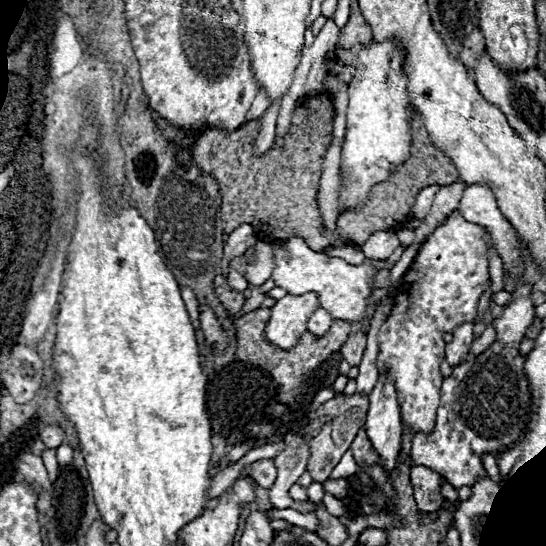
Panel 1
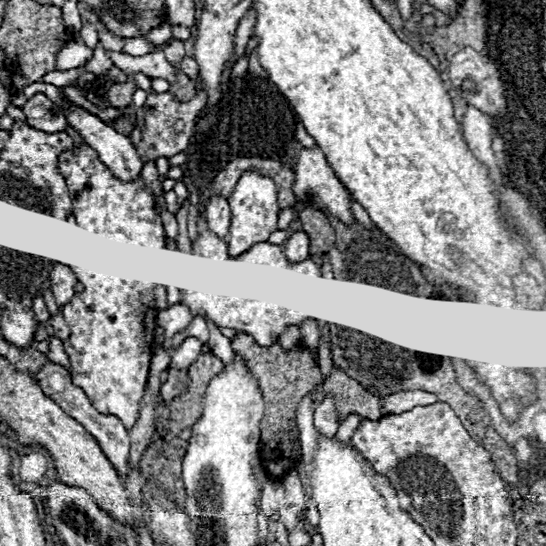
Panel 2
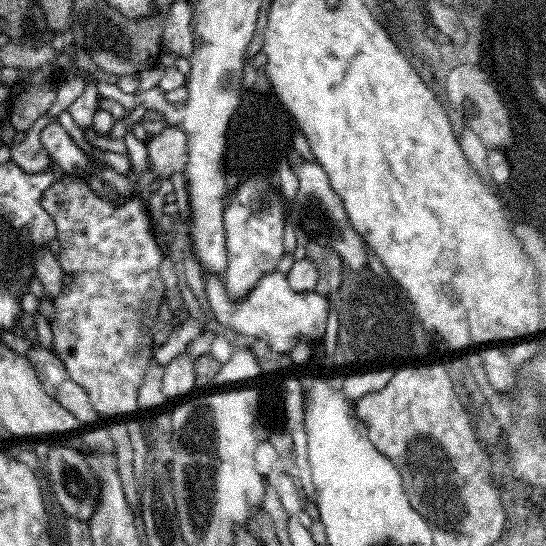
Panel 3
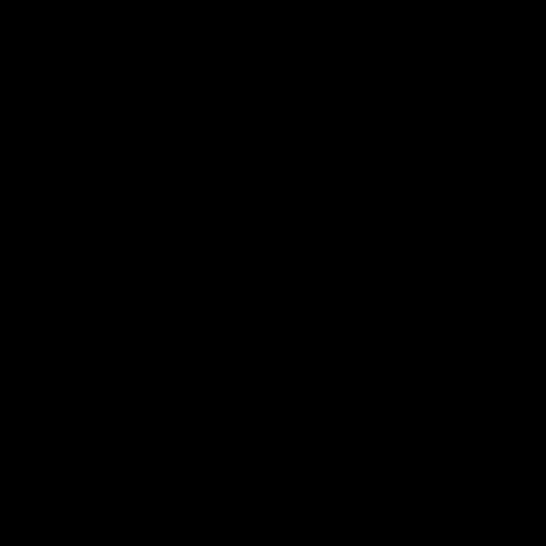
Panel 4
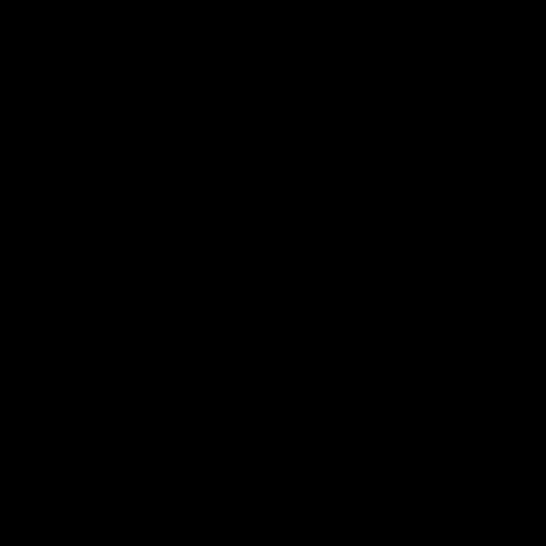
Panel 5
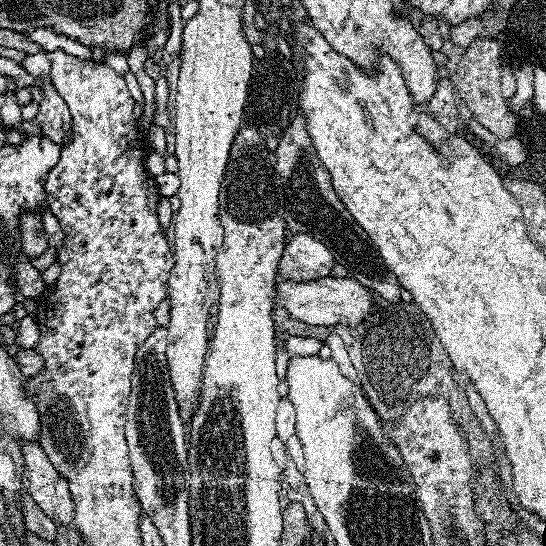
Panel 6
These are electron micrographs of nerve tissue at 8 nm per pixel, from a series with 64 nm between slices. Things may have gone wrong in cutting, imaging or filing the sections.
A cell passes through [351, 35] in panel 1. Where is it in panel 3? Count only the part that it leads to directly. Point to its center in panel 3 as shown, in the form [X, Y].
[261, 529]

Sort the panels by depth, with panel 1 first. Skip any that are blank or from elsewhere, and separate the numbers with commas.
1, 2, 3, 6

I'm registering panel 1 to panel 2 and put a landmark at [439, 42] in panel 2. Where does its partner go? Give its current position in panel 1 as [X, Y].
[40, 420]

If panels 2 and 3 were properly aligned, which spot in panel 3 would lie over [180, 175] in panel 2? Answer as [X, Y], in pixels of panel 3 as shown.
[175, 199]

